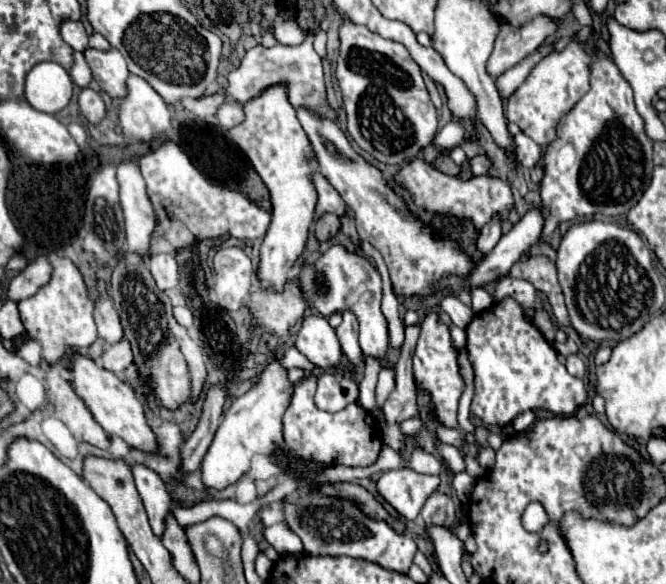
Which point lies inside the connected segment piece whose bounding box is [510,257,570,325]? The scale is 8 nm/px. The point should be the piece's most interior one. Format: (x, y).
(540, 271)

